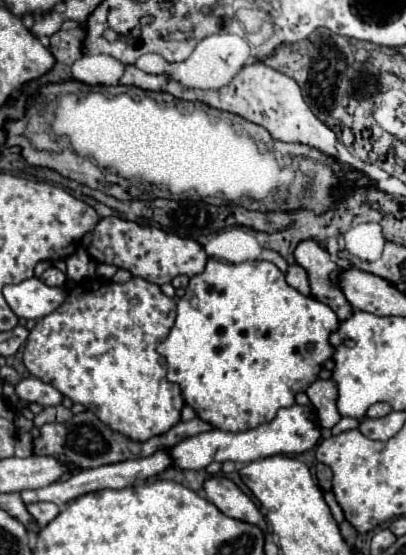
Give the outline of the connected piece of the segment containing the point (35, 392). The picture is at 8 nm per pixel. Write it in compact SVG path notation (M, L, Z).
M28 377L28 379L18 381L16 395L22 401L32 401L32 403L38 403L42 407L60 405L60 401L62 401L62 393L58 389L54 389L52 385L40 381L36 377Z

